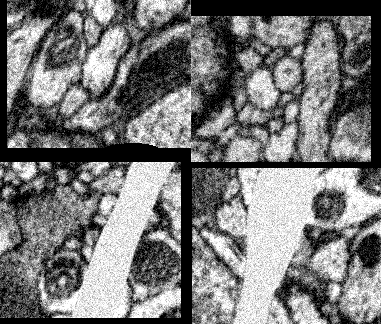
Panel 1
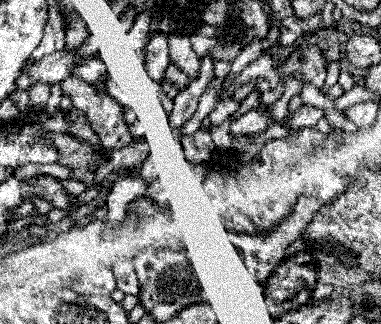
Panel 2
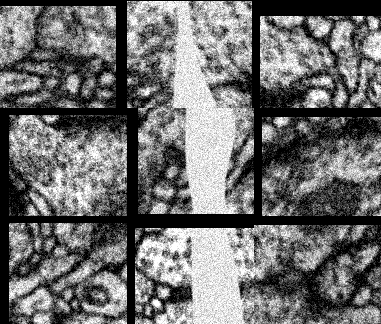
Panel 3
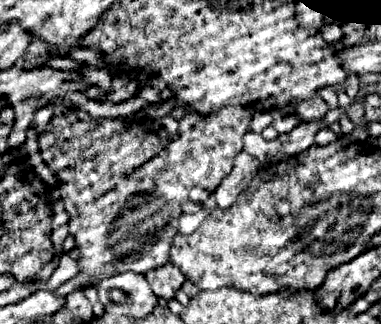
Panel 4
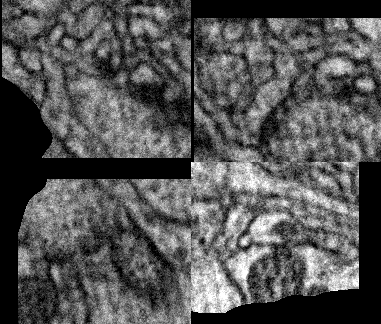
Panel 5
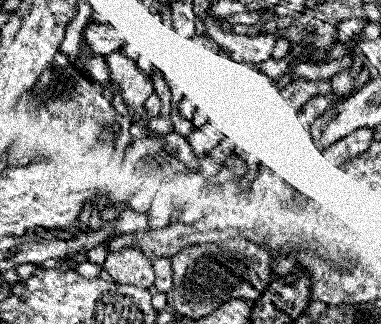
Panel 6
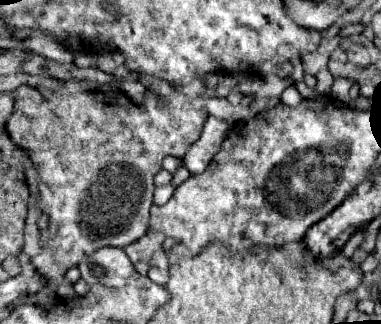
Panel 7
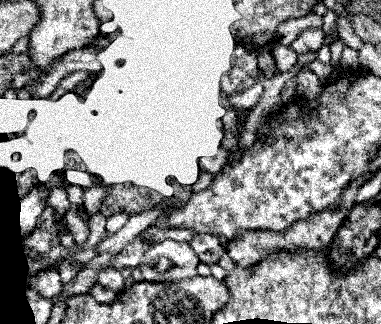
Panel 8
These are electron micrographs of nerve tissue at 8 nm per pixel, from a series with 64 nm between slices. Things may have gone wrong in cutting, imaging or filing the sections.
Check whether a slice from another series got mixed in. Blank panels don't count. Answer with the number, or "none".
1

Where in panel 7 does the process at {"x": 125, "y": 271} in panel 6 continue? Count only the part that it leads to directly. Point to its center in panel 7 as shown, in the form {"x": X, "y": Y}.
{"x": 110, "y": 267}

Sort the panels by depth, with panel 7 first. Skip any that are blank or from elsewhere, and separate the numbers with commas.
7, 4, 3, 8, 5, 2, 6

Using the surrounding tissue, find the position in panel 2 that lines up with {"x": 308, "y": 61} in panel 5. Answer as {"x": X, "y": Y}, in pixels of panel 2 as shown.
{"x": 70, "y": 90}

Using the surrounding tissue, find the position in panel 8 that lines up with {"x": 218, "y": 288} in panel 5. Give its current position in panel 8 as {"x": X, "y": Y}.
{"x": 235, "y": 315}

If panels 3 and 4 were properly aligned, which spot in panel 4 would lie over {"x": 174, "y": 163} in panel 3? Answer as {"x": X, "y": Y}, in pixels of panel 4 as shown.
{"x": 203, "y": 178}

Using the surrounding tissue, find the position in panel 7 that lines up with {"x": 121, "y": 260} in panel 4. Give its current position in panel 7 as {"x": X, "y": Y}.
{"x": 98, "y": 235}

